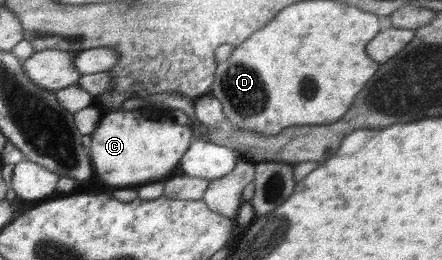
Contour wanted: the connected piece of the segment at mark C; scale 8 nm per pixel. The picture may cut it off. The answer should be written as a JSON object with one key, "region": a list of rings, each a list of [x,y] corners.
{"region":[[[152,106],[137,111],[117,110],[106,113],[102,115],[96,130],[90,136],[91,146],[87,149],[99,178],[111,186],[123,186],[125,190],[127,188],[135,190],[139,188],[139,184],[150,184],[155,183],[155,180],[165,179],[165,176],[169,176],[169,172],[179,168],[180,159],[193,141],[190,124],[186,123],[185,119],[172,110]]]}

